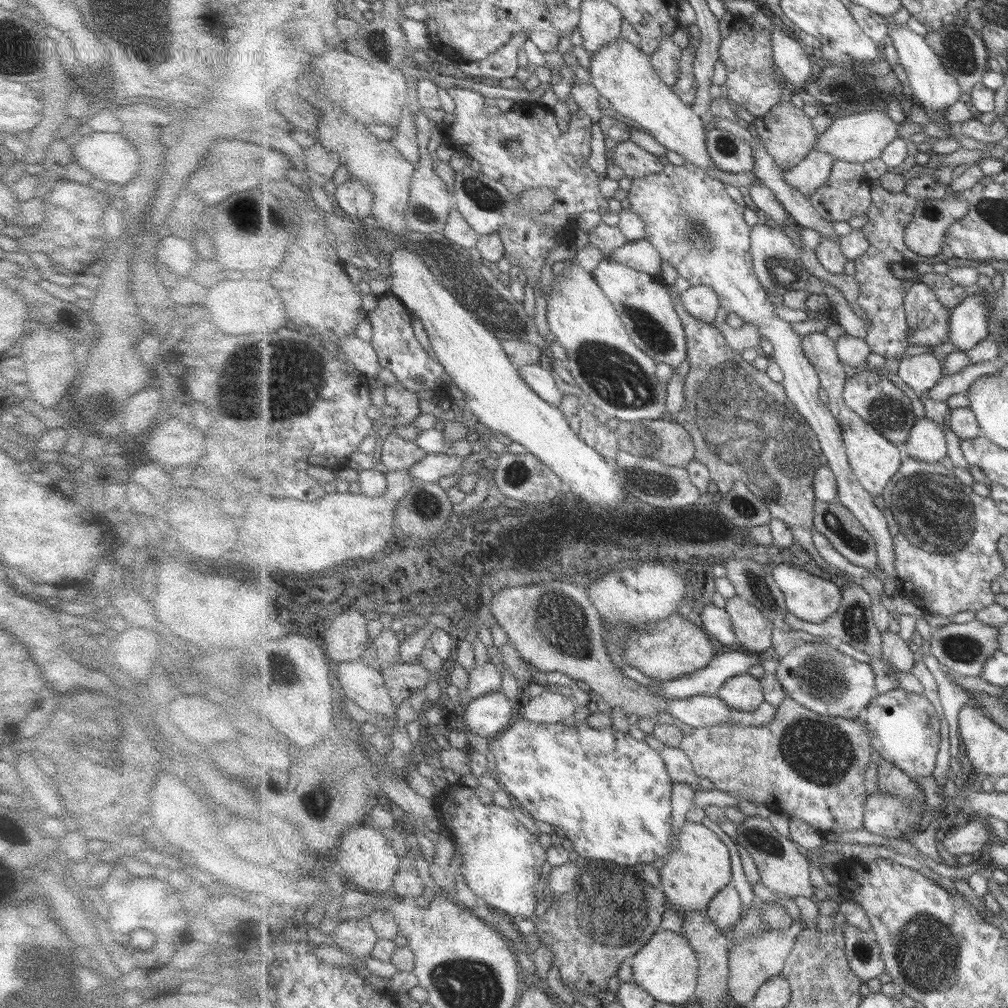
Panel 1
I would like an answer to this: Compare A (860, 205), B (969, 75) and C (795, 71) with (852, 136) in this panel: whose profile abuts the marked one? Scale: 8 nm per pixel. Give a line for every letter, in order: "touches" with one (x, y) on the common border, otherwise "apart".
A: touches (849, 161)
B: apart
C: apart

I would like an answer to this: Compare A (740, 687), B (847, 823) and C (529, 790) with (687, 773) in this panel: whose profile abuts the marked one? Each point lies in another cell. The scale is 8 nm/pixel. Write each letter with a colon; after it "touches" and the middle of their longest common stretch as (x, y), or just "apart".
A: apart
B: touches (690, 762)
C: touches (660, 757)

